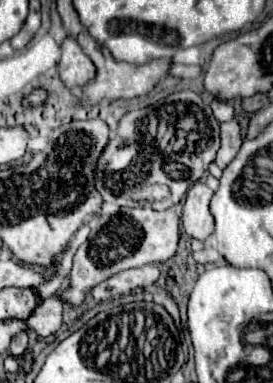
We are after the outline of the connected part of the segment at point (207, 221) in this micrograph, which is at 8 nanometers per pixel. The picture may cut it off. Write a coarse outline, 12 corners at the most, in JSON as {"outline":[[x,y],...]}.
{"outline":[[198,180],[186,194],[182,228],[204,240],[214,232],[212,190]]}

